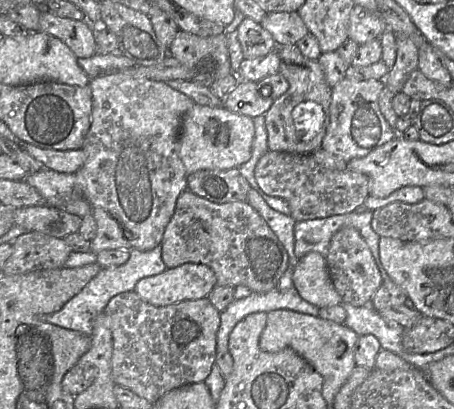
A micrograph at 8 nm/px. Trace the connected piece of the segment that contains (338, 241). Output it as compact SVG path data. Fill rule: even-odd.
M344 227L338 230L331 238L325 261L342 303L355 307L368 306L383 281L371 250L359 231L354 227Z

